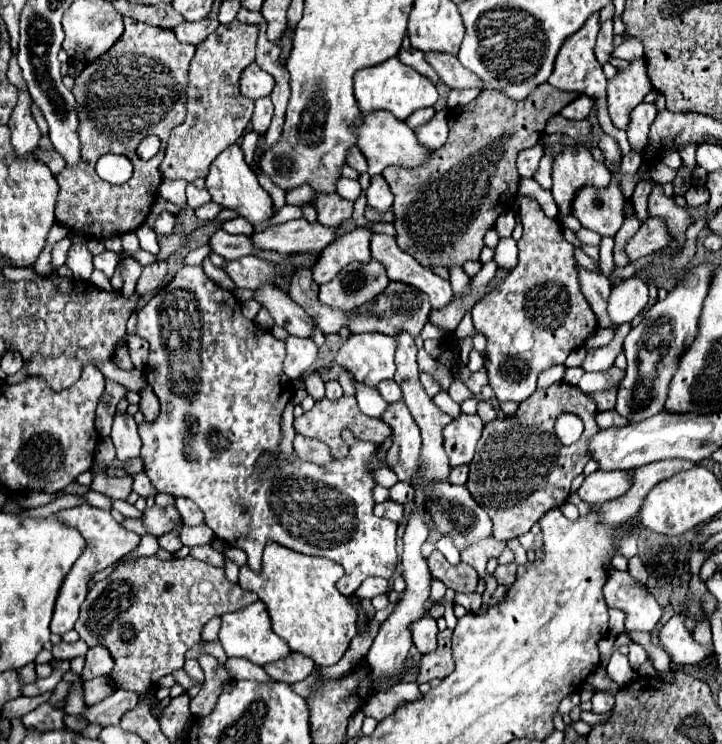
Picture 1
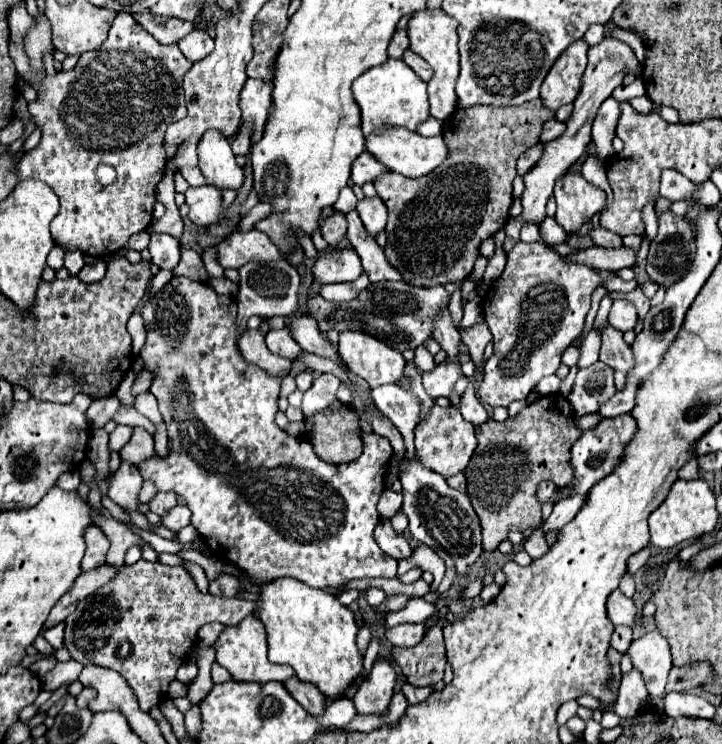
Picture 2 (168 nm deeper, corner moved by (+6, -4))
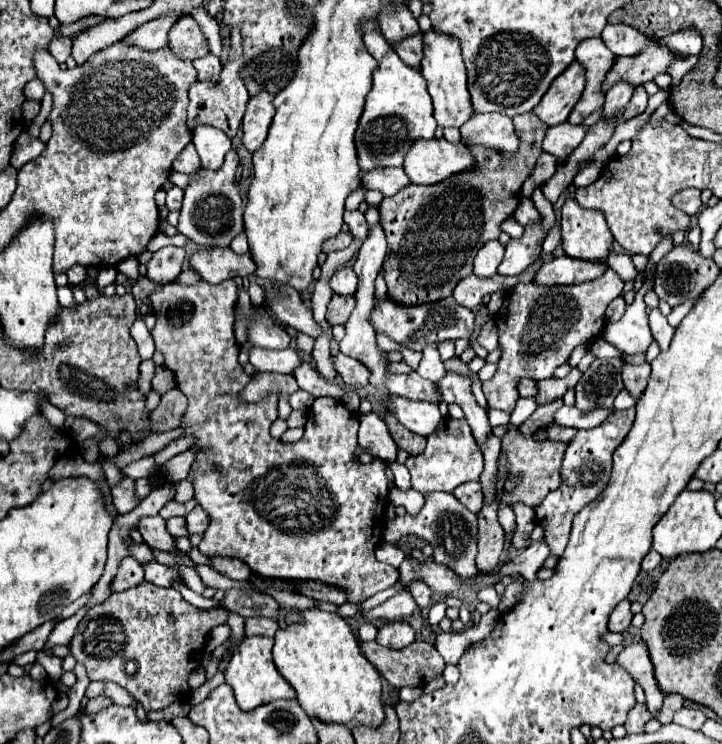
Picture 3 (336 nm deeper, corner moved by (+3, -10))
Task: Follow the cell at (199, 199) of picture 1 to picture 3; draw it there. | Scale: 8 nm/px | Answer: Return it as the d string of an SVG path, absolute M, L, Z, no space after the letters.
M231 150L225 156L225 164L221 170L209 174L201 168L201 174L195 174L191 184L185 190L183 208L179 216L177 230L185 234L189 240L201 244L201 246L221 246L227 248L229 242L243 230L243 206L241 196L235 186L235 174L239 166L239 156L235 150Z

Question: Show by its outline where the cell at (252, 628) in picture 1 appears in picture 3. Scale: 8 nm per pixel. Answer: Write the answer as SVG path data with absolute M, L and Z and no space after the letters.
M267 636L243 638L243 642L235 648L229 666L225 668L225 680L231 684L241 710L253 710L259 704L273 702L279 698L295 698L293 686L289 686L289 682L285 682L285 678L273 666L271 648L273 648L273 638Z

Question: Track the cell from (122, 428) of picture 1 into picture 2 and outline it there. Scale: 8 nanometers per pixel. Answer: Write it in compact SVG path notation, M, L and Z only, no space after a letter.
M120 462L120 468L112 474L110 478L110 488L108 488L108 496L122 508L130 510L130 512L138 512L140 500L138 500L138 492L142 488L142 476L138 472L138 468L130 466L128 462Z

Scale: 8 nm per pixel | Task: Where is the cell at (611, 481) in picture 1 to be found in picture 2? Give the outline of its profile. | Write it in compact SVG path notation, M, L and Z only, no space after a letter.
M570 496L570 498L560 500L560 502L554 506L550 518L542 524L544 536L546 536L548 532L552 532L552 530L556 530L556 532L562 530L562 528L576 516L576 512L582 508L582 504L584 504L584 496Z

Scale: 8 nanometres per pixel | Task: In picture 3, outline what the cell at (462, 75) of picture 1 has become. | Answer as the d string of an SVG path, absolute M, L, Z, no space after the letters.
M415 34L413 38L405 38L405 42L399 42L395 46L395 52L401 56L401 60L415 70L421 70L421 50L423 50L421 34Z

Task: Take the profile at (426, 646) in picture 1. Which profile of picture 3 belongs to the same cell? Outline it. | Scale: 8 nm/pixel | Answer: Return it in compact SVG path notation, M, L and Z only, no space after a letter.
M389 622L379 626L379 636L377 642L387 648L403 648L409 646L415 640L415 630L407 622Z

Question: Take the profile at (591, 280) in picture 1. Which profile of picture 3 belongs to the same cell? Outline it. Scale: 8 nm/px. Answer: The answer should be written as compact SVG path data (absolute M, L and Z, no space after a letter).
M623 362L623 382L625 382L625 390L639 398L639 394L645 390L647 386L647 378L649 378L649 364L641 364L641 366L631 366Z

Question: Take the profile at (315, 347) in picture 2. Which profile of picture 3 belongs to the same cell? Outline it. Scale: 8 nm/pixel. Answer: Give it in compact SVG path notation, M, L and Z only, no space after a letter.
M341 352L335 356L335 370L343 378L343 382L355 390L361 390L369 384L367 382L369 370L365 370L365 366L361 366L361 362L357 362Z

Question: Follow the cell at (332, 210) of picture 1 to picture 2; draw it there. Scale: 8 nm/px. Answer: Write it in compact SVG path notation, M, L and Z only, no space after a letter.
M336 212L334 216L326 218L320 226L320 232L324 236L324 240L330 244L330 246L336 246L344 236L346 236L346 218L342 212Z

